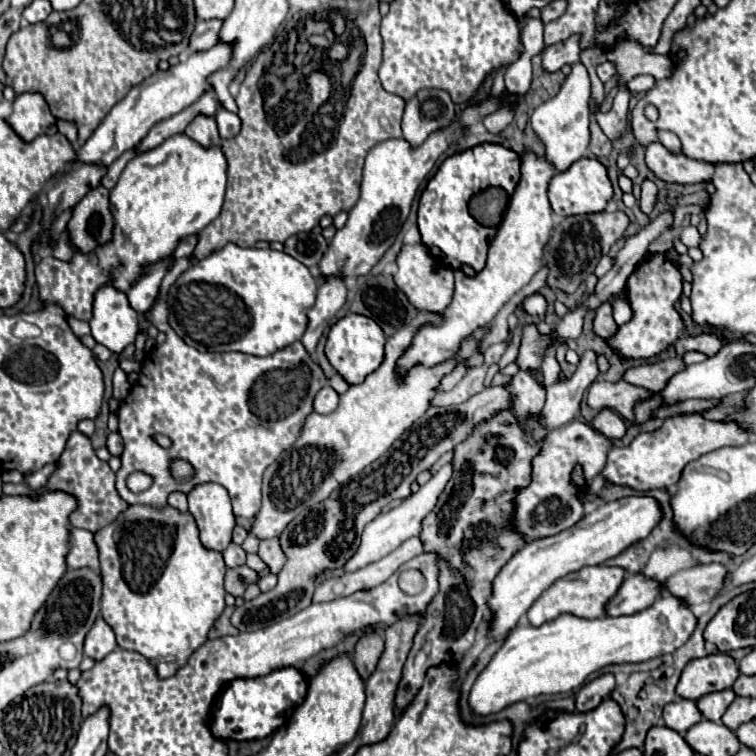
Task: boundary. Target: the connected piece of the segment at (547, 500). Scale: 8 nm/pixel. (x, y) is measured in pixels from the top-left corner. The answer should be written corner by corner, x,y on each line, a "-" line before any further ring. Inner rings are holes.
573,420
561,428
549,430
543,438
539,454
531,460
531,482
525,488
515,490
515,510
511,526
515,532
525,536
525,542
559,534
575,526
583,518
583,496
587,494
591,480
605,468
607,452
611,450
611,440
605,438
593,424
-
575,466
583,468
583,486
575,486
571,474
-
537,508
537,520
533,512

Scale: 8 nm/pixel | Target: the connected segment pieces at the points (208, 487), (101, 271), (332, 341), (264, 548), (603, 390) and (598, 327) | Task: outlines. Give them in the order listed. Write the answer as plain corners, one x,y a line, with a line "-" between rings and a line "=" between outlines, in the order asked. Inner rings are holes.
199,484
189,498
189,512
197,522
201,544
207,550
225,552
231,544
235,516
227,490
219,484
=
175,134
157,148
137,154
127,162
117,186
111,190
111,242
89,254
77,250
69,262
47,256
43,264
35,266
41,304
57,304
69,316
89,322
93,316
93,296
101,286
111,284
119,292
127,292
149,264
171,256
183,238
201,232
219,216
225,180
227,162
221,150
201,148
185,134
=
347,314
331,326
325,354
331,366
345,378
347,384
361,384
365,376
375,372
383,362
383,346
385,346
385,334
375,320
361,314
=
275,538
275,540
261,540
259,542
259,556
267,564
271,574
279,574
279,570
283,566
283,560
285,560
283,550
279,548
279,538
=
623,380
619,382
593,382
589,386
589,406
595,410
603,410
609,408
617,414
621,414
623,418
631,416
631,408
635,406
635,400
639,400
639,396
649,396
649,390
643,388
635,388
=
607,300
605,304
599,306
597,310
597,316
595,316
595,322
593,322
593,330
597,336
613,336
617,332
617,324
613,320
613,306
611,306
611,300

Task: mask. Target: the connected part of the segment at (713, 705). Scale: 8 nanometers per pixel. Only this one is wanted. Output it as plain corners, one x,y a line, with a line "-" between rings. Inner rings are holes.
733,690
711,692
711,694
705,694
703,698
699,698
697,708
701,710
703,718
713,720
713,722
721,722
721,716
725,714
725,710
733,702
733,698
735,698
735,692

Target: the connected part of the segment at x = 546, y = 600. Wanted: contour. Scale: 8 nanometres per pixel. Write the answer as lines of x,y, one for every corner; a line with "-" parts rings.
585,566
577,572
567,574
565,578
557,580
551,588
547,588
539,600
535,600
535,604
527,610
527,618
531,622
531,626
541,626
545,622
555,620
561,614
573,614
577,618
603,618
605,616
605,604
607,600
611,600
615,596
615,592
619,590
621,582
625,578
623,568
615,568
615,566

